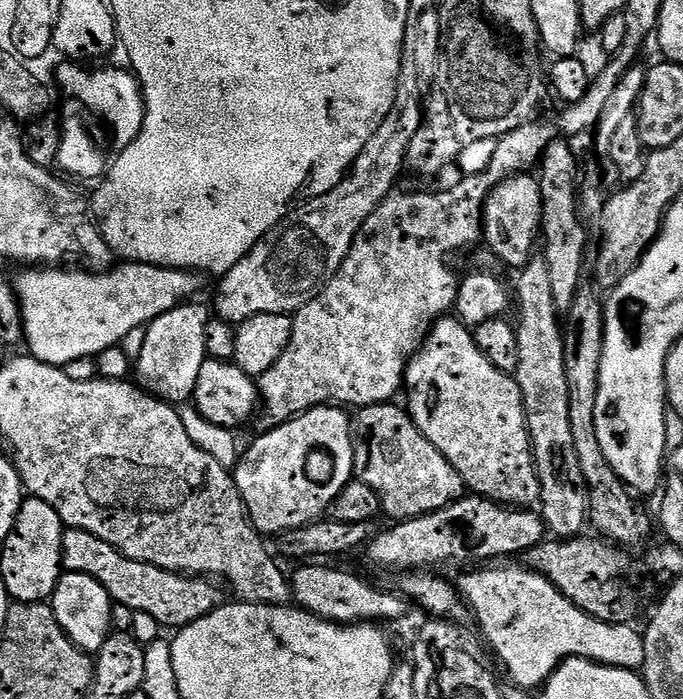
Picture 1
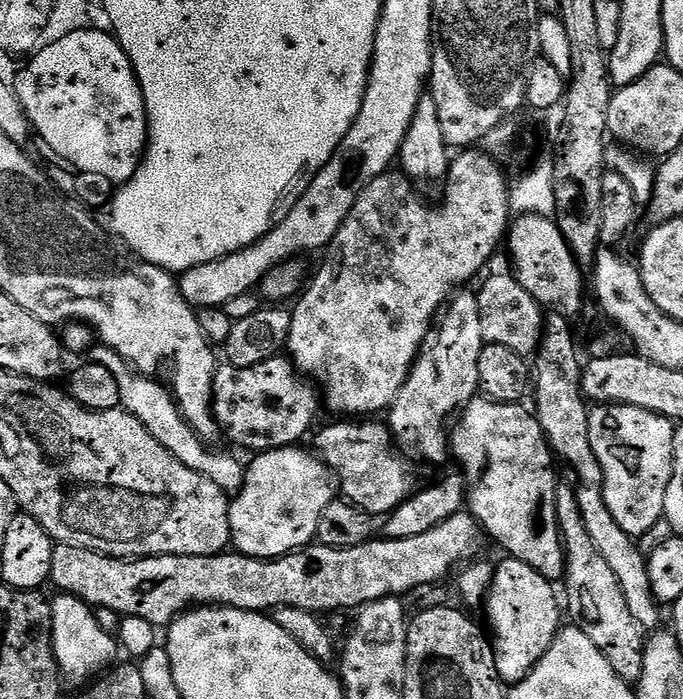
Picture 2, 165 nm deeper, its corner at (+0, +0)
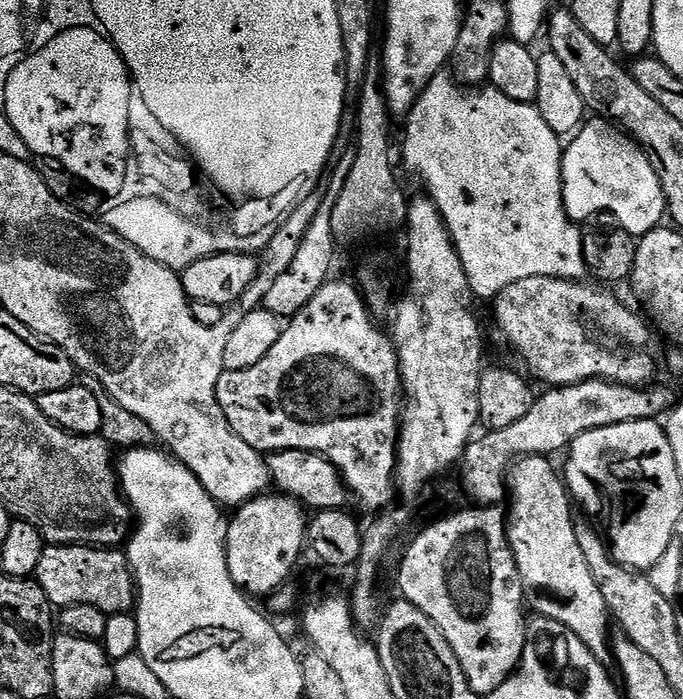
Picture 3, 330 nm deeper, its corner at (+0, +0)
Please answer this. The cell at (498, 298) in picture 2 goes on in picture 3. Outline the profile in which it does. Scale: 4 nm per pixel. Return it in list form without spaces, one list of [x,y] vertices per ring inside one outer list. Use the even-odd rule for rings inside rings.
[[[549,276],[522,278],[522,282],[514,282],[496,295],[496,328],[501,338],[524,359],[527,371],[545,380],[545,385],[561,388],[587,380],[609,380],[631,388],[651,385],[656,364],[650,353],[615,352],[588,329],[588,324],[597,324],[628,348],[644,348],[648,344],[647,326],[622,301],[615,300],[608,293],[611,291],[595,287],[591,288],[588,282]]]

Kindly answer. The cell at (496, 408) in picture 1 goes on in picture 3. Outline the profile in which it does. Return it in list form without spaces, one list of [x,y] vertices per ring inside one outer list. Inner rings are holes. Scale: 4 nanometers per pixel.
[[[521,456],[513,463],[506,477],[506,496],[509,501],[512,499],[512,509],[509,507],[506,512],[506,542],[512,548],[520,580],[525,589],[530,590],[526,600],[527,607],[535,615],[562,622],[566,630],[582,638],[586,650],[594,654],[598,663],[607,665],[612,660],[612,645],[610,631],[608,632],[610,617],[606,598],[602,598],[602,590],[598,590],[594,574],[590,574],[590,566],[586,566],[586,558],[576,541],[576,520],[572,516],[574,504],[557,465],[555,468],[552,462],[546,456]]]

